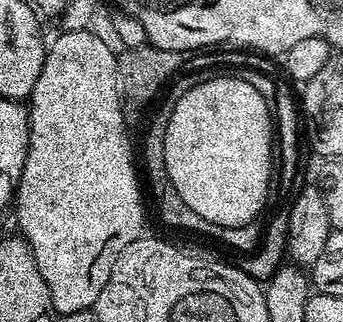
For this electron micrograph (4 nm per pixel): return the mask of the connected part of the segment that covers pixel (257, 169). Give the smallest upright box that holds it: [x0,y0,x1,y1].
[164,80,270,228]

